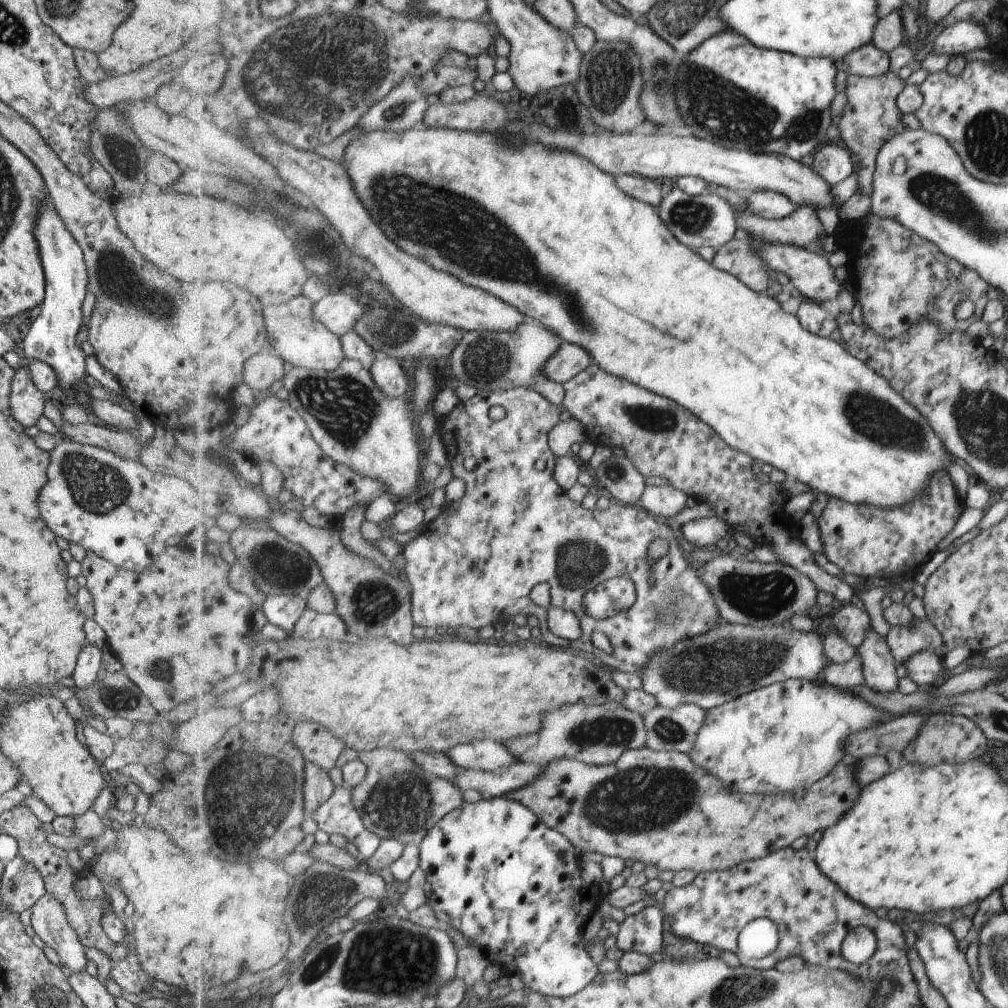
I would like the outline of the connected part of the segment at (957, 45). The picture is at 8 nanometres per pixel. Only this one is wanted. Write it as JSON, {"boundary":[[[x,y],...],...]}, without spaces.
{"boundary":[[[965,20],[955,22],[955,25],[945,27],[935,37],[931,46],[931,54],[934,54],[934,56],[944,54],[952,57],[960,56],[965,54],[965,52],[973,52],[973,50],[981,50],[991,46],[995,47],[995,45],[989,45],[991,40],[987,38],[988,32],[983,24],[977,24],[977,22],[967,22]]]}

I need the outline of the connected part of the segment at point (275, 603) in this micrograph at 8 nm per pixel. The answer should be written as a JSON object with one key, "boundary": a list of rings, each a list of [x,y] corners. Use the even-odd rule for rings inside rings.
{"boundary":[[[295,594],[269,595],[263,604],[262,612],[268,623],[284,629],[289,635],[308,608],[308,600]]]}

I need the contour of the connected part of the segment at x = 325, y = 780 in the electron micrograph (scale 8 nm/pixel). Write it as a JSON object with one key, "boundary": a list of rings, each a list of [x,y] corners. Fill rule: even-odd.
{"boundary":[[[306,762],[304,779],[306,815],[312,816],[315,810],[334,797],[335,790],[335,784],[327,771],[313,762]]]}

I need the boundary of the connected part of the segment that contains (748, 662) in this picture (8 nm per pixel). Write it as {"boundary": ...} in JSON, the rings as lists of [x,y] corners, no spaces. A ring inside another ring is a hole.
{"boundary":[[[722,617],[711,632],[679,642],[674,649],[655,654],[641,672],[643,689],[657,698],[658,706],[675,708],[695,703],[703,709],[715,710],[723,702],[731,702],[747,692],[769,687],[791,678],[818,681],[831,664],[826,643],[813,631],[794,630],[789,623],[758,628],[745,624],[731,624]]]}

